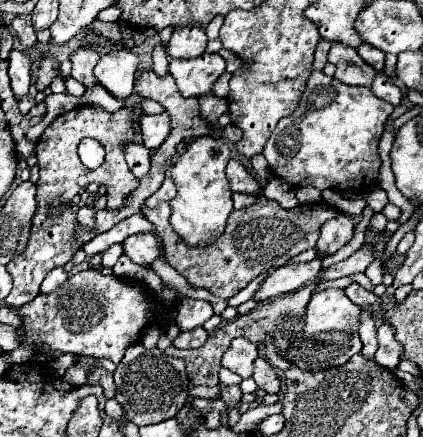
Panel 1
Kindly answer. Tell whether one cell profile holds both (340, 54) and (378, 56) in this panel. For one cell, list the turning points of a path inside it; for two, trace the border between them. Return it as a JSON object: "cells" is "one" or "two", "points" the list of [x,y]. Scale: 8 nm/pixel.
{"cells":"two","points":[[356,49],[357,54],[359,54],[359,56],[361,56],[361,58],[365,62],[367,62],[367,64],[370,64],[378,73]]}

